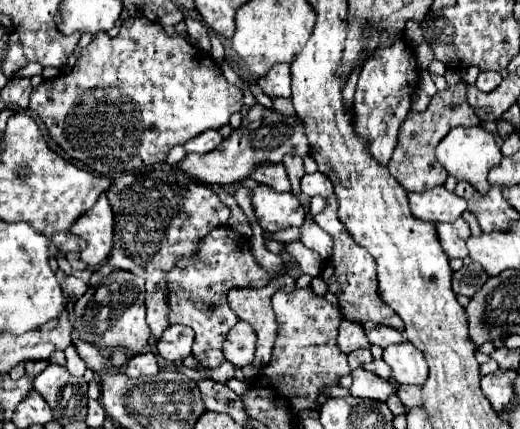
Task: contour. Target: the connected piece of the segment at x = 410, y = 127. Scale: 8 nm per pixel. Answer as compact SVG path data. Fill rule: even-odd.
M459 82L455 86L449 86L443 92L437 92L431 98L431 104L425 112L415 112L407 114L403 120L403 126L399 128L399 140L395 146L395 152L389 160L389 170L397 178L397 182L407 190L407 192L423 192L431 190L435 186L443 186L447 180L447 172L443 166L439 166L439 160L435 158L435 148L437 144L445 138L445 134L455 128L455 126L477 126L479 118L471 110L465 98L465 82Z

